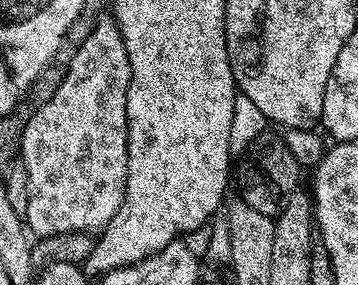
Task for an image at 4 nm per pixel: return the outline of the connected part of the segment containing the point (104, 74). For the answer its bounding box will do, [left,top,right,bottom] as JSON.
[20,16,130,238]

